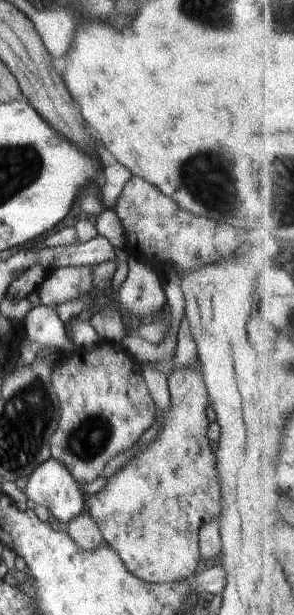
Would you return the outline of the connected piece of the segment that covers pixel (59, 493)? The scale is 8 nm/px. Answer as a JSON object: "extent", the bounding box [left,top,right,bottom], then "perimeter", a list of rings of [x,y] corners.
{"extent":[23,460,86,525],"perimeter":[[[46,460],[26,481],[23,492],[28,499],[44,505],[62,525],[86,511],[86,496],[62,462]]]}

